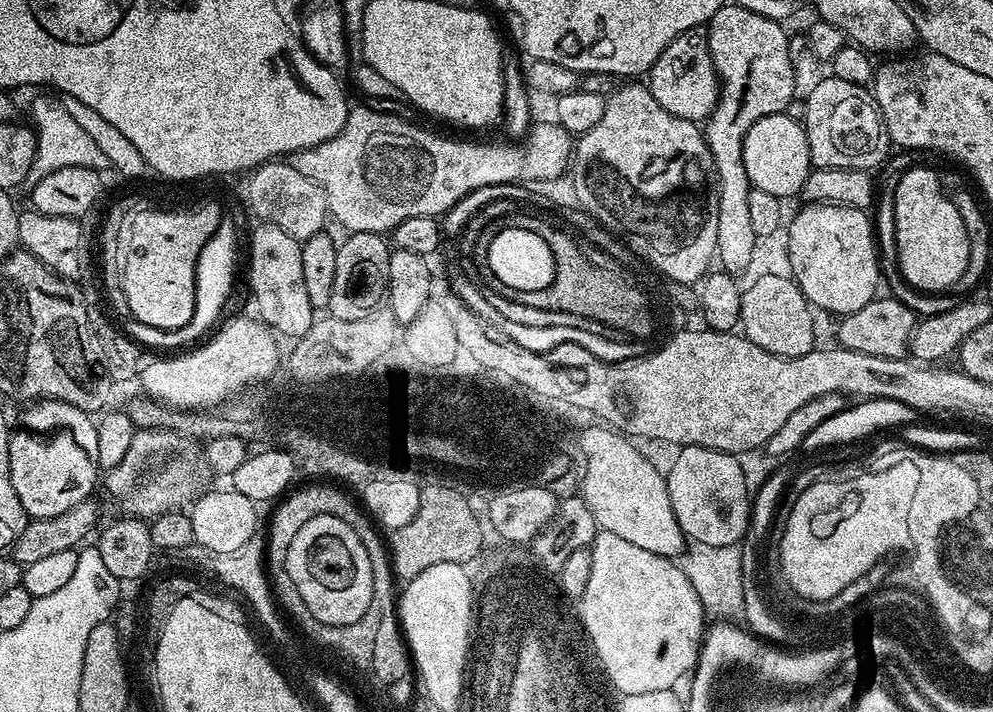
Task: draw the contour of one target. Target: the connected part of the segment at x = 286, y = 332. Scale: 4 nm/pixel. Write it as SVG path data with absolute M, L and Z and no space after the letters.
M263 222L255 225L252 232L252 269L248 276L252 279L252 296L256 299L259 319L281 337L297 338L306 334L314 321L314 309L310 306L310 298L306 298L306 282L302 279L302 250L301 241L290 238L286 230L278 230L278 226Z

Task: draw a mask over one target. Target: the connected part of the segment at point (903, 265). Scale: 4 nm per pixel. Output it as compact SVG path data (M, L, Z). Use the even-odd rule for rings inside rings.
M928 167L911 168L896 187L896 263L900 265L903 280L913 288L925 294L944 294L947 288L955 289L962 270L966 270L966 262L970 262L970 238L955 199L944 193L935 170Z

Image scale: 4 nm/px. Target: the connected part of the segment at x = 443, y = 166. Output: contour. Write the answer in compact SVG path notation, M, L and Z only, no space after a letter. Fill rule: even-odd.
M353 107L338 135L318 146L295 153L290 162L294 170L306 174L310 182L322 186L331 219L336 219L342 227L348 228L344 230L349 233L388 234L394 226L398 226L398 222L406 222L406 218L443 217L445 212L452 209L454 202L479 187L491 184L527 185L538 179L558 179L569 171L574 140L567 130L555 122L540 125L537 123L524 136L522 143L505 143L475 144L472 140L451 140L448 136L427 132L400 116L379 112L376 108Z

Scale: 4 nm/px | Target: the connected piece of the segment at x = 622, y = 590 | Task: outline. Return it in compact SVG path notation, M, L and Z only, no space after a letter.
M597 531L590 547L590 582L586 582L584 597L579 601L580 614L584 630L589 631L593 639L592 644L603 652L612 679L621 685L620 691L626 695L675 689L676 683L695 669L706 629L706 611L690 578L679 563L666 556L650 554L650 550L634 546L626 542L626 538L618 538L618 534Z

